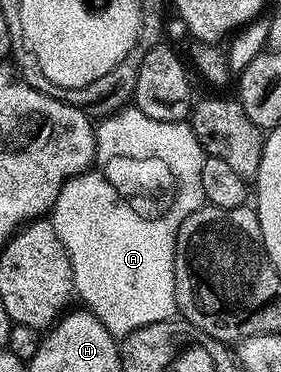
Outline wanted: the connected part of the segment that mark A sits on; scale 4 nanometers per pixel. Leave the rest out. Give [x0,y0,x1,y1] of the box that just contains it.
[48,106,206,338]

